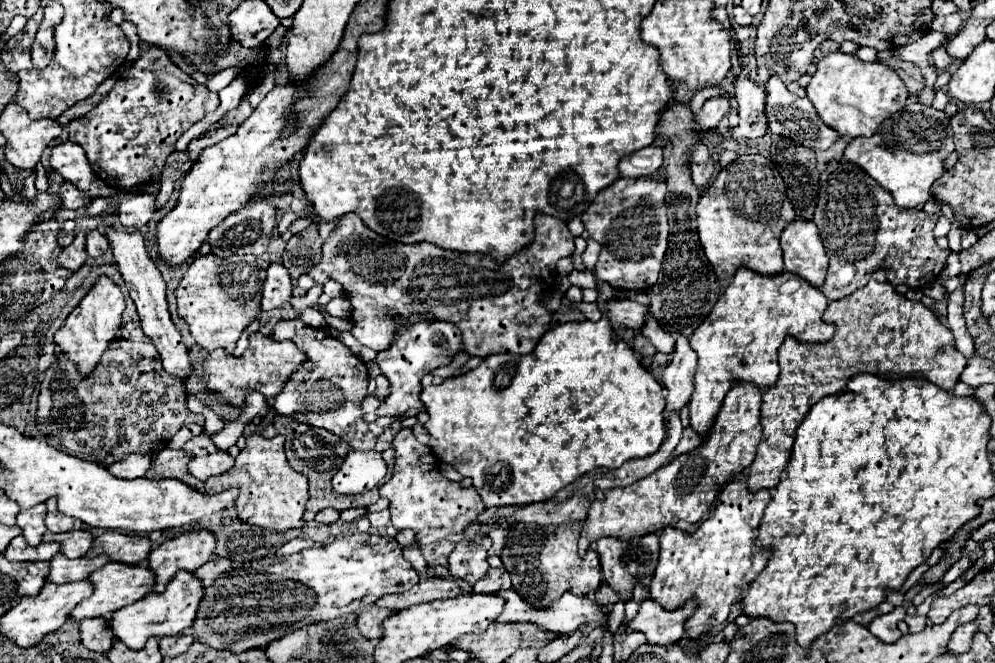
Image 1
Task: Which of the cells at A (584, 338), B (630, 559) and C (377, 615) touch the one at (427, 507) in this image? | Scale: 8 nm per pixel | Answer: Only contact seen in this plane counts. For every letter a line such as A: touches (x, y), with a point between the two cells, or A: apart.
A: touches (480, 495)
B: apart
C: apart

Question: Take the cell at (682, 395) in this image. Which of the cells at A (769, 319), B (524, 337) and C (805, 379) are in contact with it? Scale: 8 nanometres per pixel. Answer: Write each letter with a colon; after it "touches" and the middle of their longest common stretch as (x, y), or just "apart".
A: touches (695, 367)
B: apart
C: apart

